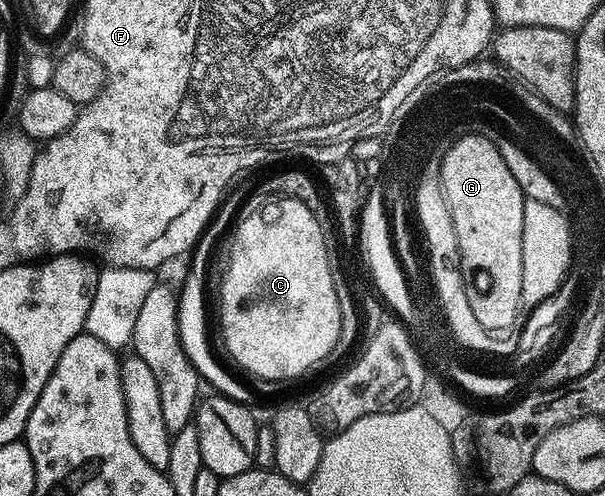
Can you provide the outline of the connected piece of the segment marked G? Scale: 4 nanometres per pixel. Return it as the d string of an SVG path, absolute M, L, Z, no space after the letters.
M465 135L456 136L448 147L440 166L441 186L458 238L460 273L474 318L489 332L500 334L521 319L523 190L490 138Z

